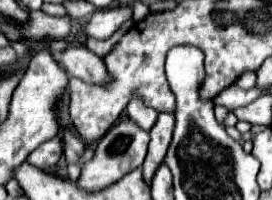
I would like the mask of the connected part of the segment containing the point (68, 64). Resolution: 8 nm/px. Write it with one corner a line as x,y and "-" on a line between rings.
68,44
66,52
60,54
58,62
66,70
68,76
76,76
76,78
82,78
82,80
94,82
94,84
108,82
108,72
106,72
102,58
98,58
84,46

